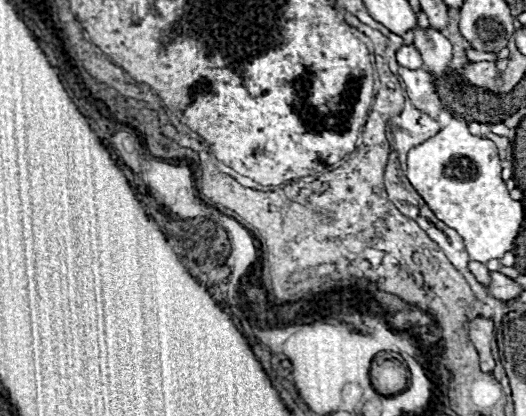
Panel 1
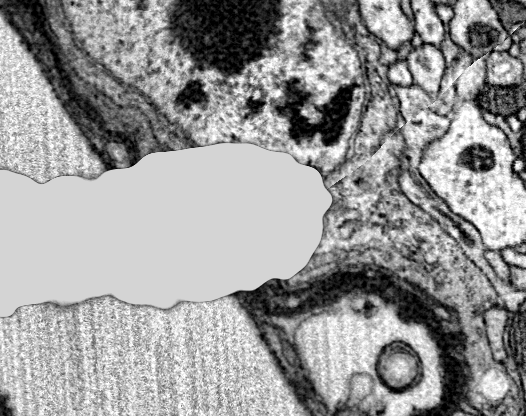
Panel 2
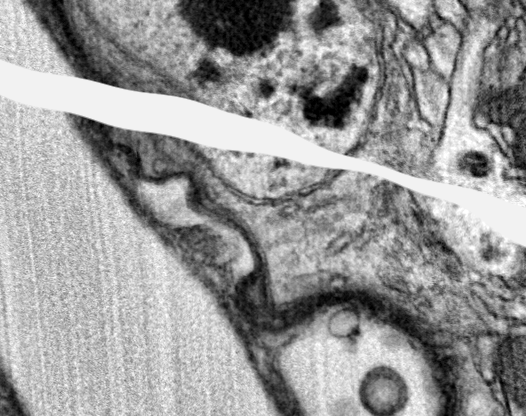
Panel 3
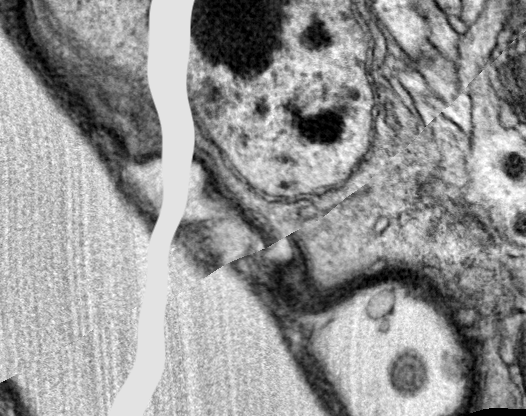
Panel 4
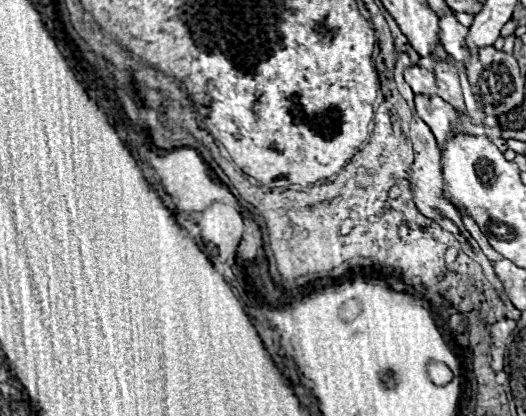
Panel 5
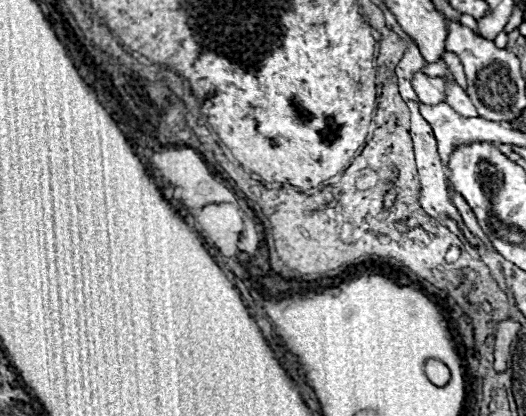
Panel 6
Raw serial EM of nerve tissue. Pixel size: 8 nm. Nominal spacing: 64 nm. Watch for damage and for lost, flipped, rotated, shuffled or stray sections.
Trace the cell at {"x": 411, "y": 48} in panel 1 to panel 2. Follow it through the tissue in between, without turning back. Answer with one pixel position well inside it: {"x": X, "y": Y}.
{"x": 398, "y": 72}

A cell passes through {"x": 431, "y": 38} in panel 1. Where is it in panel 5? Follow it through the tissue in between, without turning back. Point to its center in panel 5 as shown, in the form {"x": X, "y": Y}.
{"x": 447, "y": 84}

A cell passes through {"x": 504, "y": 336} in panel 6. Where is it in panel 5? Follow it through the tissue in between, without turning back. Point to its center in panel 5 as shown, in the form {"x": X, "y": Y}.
{"x": 500, "y": 330}

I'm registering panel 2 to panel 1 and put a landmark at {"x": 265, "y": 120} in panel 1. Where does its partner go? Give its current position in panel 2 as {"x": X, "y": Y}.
{"x": 255, "y": 129}

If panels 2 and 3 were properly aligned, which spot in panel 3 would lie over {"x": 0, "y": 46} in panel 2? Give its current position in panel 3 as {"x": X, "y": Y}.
{"x": 13, "y": 26}

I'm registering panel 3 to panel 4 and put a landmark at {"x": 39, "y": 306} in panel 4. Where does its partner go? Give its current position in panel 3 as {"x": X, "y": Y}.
{"x": 66, "y": 311}

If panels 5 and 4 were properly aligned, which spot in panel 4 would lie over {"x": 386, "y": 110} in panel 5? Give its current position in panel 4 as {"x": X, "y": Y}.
{"x": 387, "y": 118}

